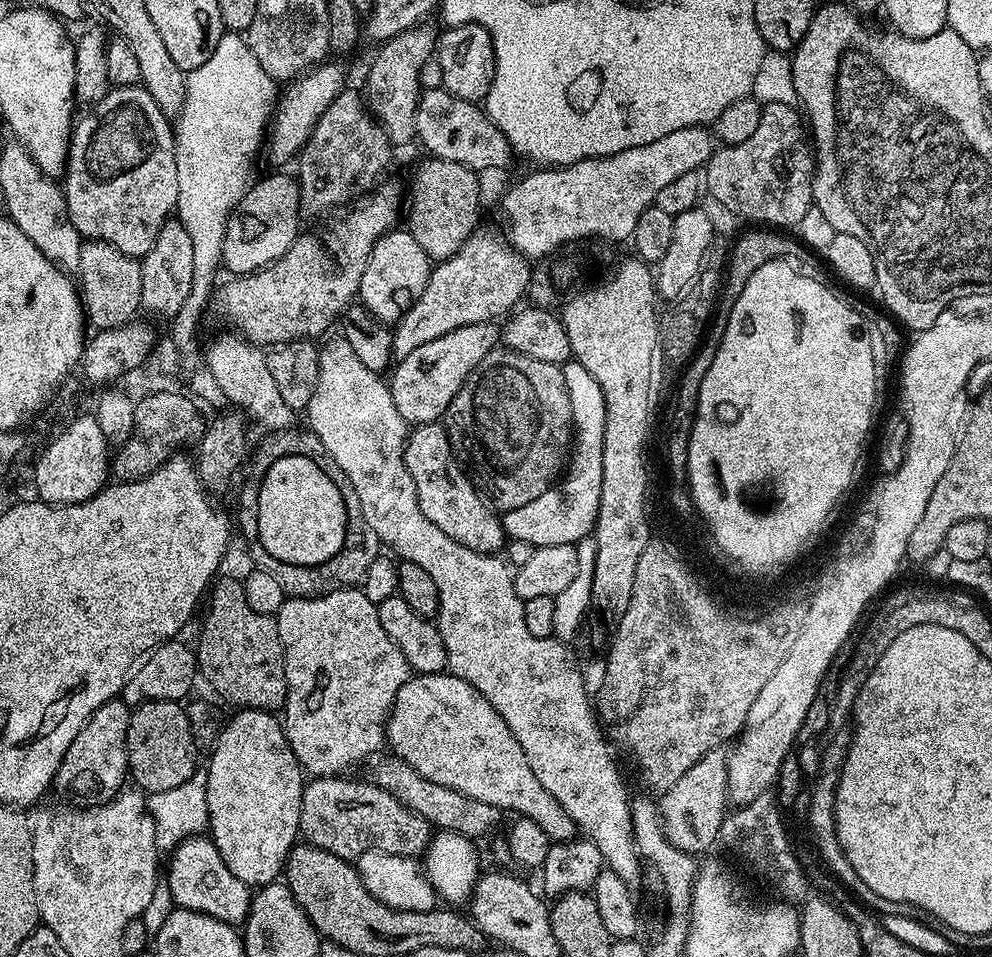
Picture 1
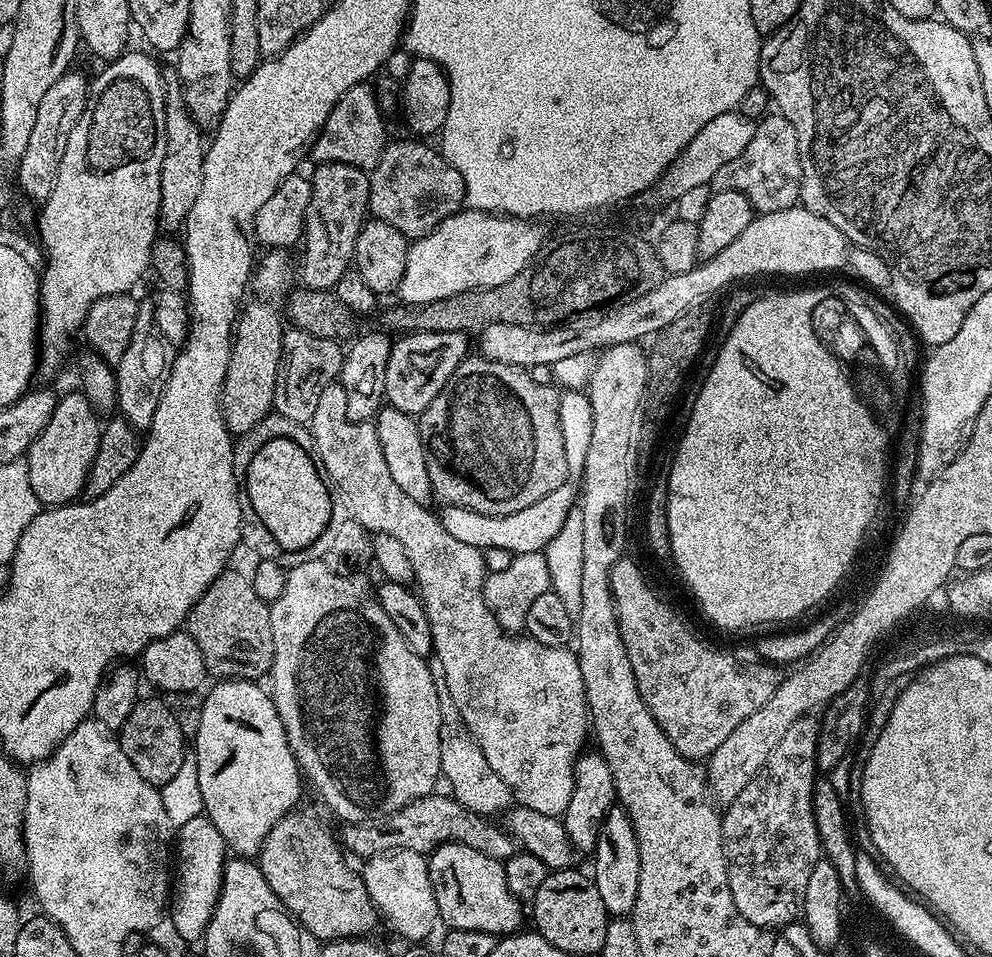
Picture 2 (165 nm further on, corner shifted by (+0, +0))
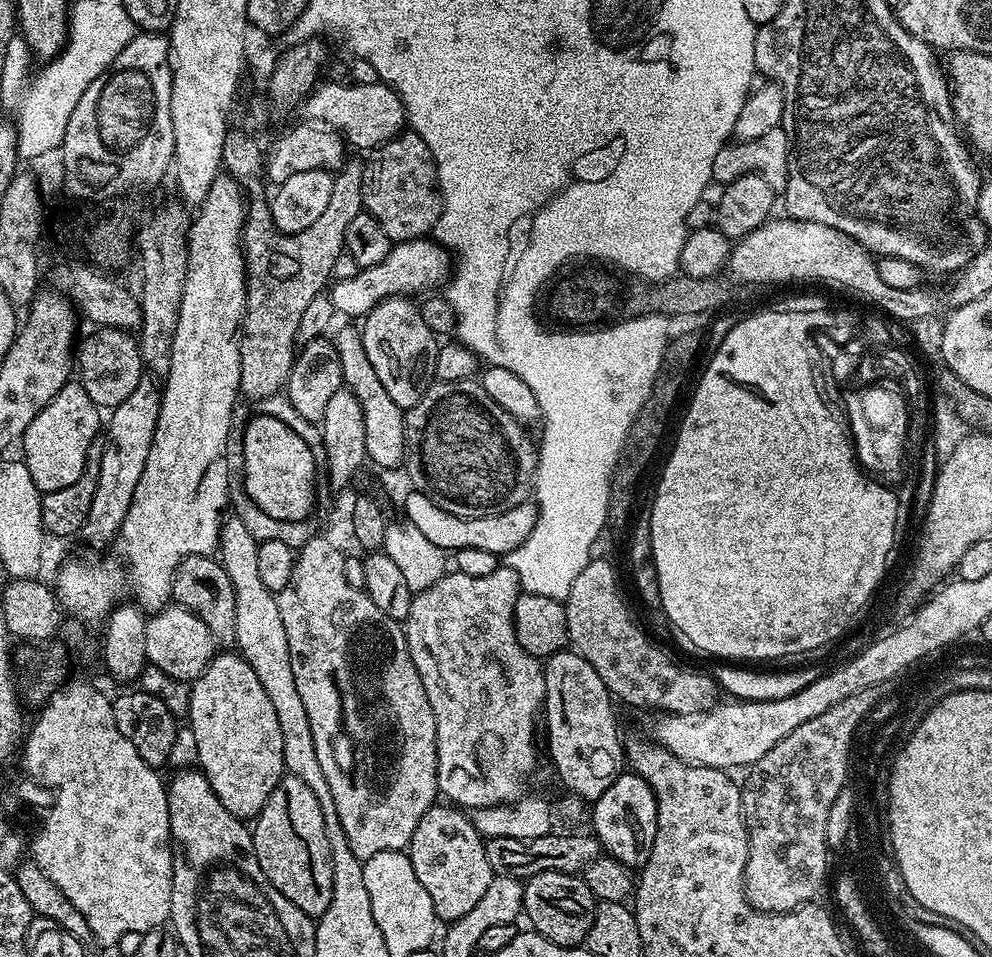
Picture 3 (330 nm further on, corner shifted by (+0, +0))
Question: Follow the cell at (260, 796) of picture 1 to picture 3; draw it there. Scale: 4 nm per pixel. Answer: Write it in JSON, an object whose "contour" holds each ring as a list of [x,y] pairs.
{"contour":[[[224,650],[213,656],[206,671],[197,680],[191,681],[190,687],[192,693],[190,694],[187,719],[190,721],[190,726],[194,730],[194,739],[198,742],[199,771],[203,772],[206,779],[210,782],[214,794],[218,794],[218,802],[222,802],[222,806],[226,806],[226,810],[230,810],[230,814],[234,814],[242,821],[251,821],[253,818],[259,816],[266,798],[270,798],[274,786],[278,786],[278,782],[286,775],[284,771],[284,759],[282,758],[282,730],[278,730],[278,717],[274,714],[274,705],[271,704],[270,698],[266,698],[266,690],[262,690],[262,682],[258,682],[258,678],[254,675],[252,667],[232,650]]]}

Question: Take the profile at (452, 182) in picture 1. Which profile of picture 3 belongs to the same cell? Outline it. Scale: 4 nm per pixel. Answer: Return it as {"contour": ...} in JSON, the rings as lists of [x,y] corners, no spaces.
{"contour":[[[405,131],[395,136],[390,142],[371,149],[370,155],[364,160],[362,174],[363,211],[368,212],[386,230],[393,242],[401,240],[419,240],[427,237],[435,229],[440,217],[440,185],[436,182],[436,163],[430,154],[430,146],[422,142],[417,132]]]}

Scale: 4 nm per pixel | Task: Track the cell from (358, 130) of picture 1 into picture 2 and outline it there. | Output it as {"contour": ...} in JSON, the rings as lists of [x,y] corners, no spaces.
{"contour":[[[316,164],[314,170],[316,173],[310,176],[312,193],[310,206],[306,206],[304,257],[298,260],[298,280],[310,290],[326,292],[335,289],[338,278],[353,267],[358,234],[370,216],[370,182],[365,169],[349,164]]]}

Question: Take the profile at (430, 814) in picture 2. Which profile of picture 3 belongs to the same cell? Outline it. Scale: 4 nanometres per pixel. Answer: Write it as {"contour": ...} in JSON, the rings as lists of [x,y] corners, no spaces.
{"contour":[[[553,830],[544,837],[538,838],[512,838],[512,837],[490,837],[485,839],[486,862],[490,862],[493,873],[498,876],[518,876],[527,878],[534,874],[543,872],[570,872],[573,874],[583,873],[584,867],[594,862],[596,856],[601,855],[602,849],[595,835],[588,836],[559,836],[559,831]]]}

